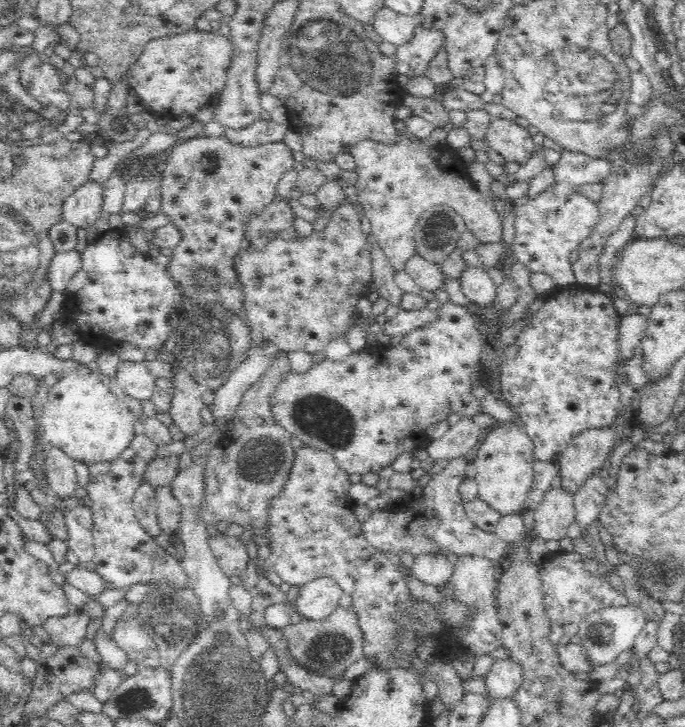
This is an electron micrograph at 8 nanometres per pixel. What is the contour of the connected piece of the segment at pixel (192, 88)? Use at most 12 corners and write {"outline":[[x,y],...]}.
{"outline":[[227,37],[152,39],[131,88],[157,117],[193,115],[223,90]]}

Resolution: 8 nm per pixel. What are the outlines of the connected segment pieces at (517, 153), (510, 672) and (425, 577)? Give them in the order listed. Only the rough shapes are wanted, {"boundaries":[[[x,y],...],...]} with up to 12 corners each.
{"boundaries":[[[493,118],[484,139],[504,162],[527,166],[539,149],[527,129]],[[513,660],[493,662],[485,675],[491,700],[511,698],[523,670]],[[442,552],[414,554],[411,572],[426,584],[451,578]]]}

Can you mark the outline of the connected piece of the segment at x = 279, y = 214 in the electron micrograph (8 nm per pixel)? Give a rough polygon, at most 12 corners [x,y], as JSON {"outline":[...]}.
{"outline":[[285,200],[266,206],[246,228],[250,244],[292,238],[293,213]]}

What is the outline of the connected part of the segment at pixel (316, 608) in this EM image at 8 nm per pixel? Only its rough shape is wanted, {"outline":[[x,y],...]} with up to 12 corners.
{"outline":[[332,575],[300,586],[296,606],[317,621],[338,606],[342,587]]}

